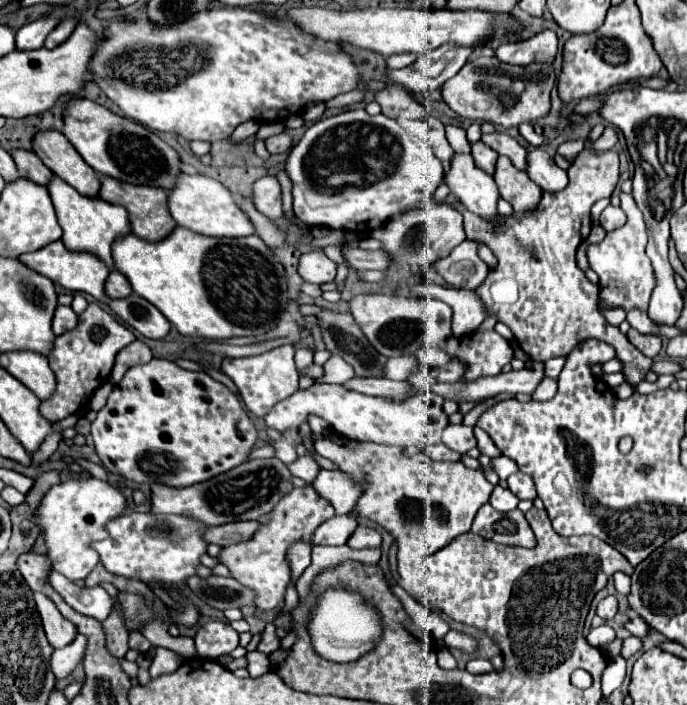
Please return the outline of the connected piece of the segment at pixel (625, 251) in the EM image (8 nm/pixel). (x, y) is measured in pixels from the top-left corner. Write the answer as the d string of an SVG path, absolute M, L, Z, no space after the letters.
M621 194L621 208L625 214L629 214L623 228L607 232L603 242L591 244L587 250L589 266L599 276L599 300L597 300L597 304L601 310L623 308L625 312L629 312L629 310L637 308L637 310L645 312L649 306L651 292L657 286L657 278L655 278L651 260L645 254L647 230L645 230L643 214L637 208L631 194Z

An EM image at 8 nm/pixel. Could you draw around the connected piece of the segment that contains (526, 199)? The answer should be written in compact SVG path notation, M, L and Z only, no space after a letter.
M507 156L497 158L493 178L501 198L505 198L513 210L527 210L539 204L539 196L543 194L541 188L527 176L525 170L515 168Z

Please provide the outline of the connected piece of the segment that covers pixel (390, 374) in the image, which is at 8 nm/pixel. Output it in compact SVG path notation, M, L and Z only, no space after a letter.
M401 356L401 358L389 358L385 364L385 378L391 380L407 380L409 372L419 368L419 360L415 360L415 356Z

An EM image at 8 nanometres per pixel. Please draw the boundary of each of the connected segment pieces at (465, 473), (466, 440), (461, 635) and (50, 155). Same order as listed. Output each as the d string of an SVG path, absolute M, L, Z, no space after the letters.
M317 440L315 452L323 458L331 460L339 472L351 476L355 484L363 488L363 494L357 500L357 514L361 518L369 518L383 526L389 534L395 536L399 544L399 574L401 578L409 578L429 554L435 554L443 546L447 546L455 536L469 532L477 510L489 502L493 492L493 484L489 484L481 470L471 470L463 466L463 462L437 462L431 460L425 452L417 452L413 456L405 454L401 446L387 446L375 442L355 442L353 446L337 446L331 440Z
M457 424L457 426L447 426L445 430L443 430L443 442L451 448L451 450L455 450L455 452L459 452L459 454L465 454L465 452L469 452L471 448L475 448L475 436L473 436L473 428L469 428L469 426L465 426L465 424Z
M451 630L451 632L445 636L445 644L447 644L449 648L457 648L457 650L461 650L461 652L465 652L465 654L473 654L473 652L477 652L477 648L479 648L479 642L477 642L473 636L469 636L469 634L465 634L465 632L459 632L459 630Z
M43 130L33 136L33 152L43 164L67 184L71 184L83 196L97 196L99 178L97 172L81 160L73 144L57 130Z

